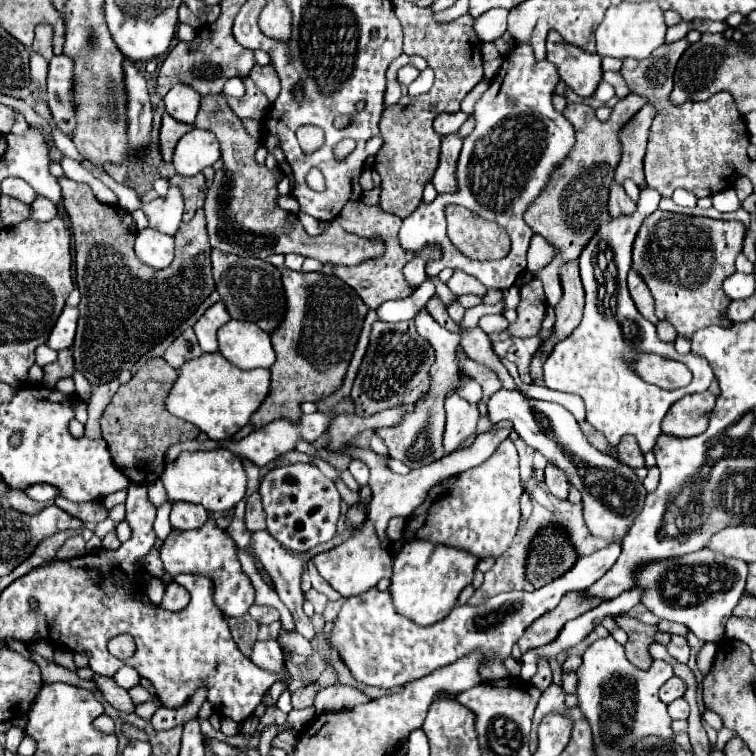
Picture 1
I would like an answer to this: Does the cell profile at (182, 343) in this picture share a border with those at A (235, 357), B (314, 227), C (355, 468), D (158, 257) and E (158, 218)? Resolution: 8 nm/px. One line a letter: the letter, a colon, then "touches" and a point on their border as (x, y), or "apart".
A: apart
B: apart
C: apart
D: apart
E: apart

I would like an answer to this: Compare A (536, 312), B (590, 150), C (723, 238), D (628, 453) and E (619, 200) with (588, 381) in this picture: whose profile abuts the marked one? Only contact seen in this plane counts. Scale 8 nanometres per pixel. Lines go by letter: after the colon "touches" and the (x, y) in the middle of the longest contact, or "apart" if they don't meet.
A: apart
B: touches (592, 236)
C: touches (636, 236)
D: touches (634, 437)
E: touches (623, 213)

